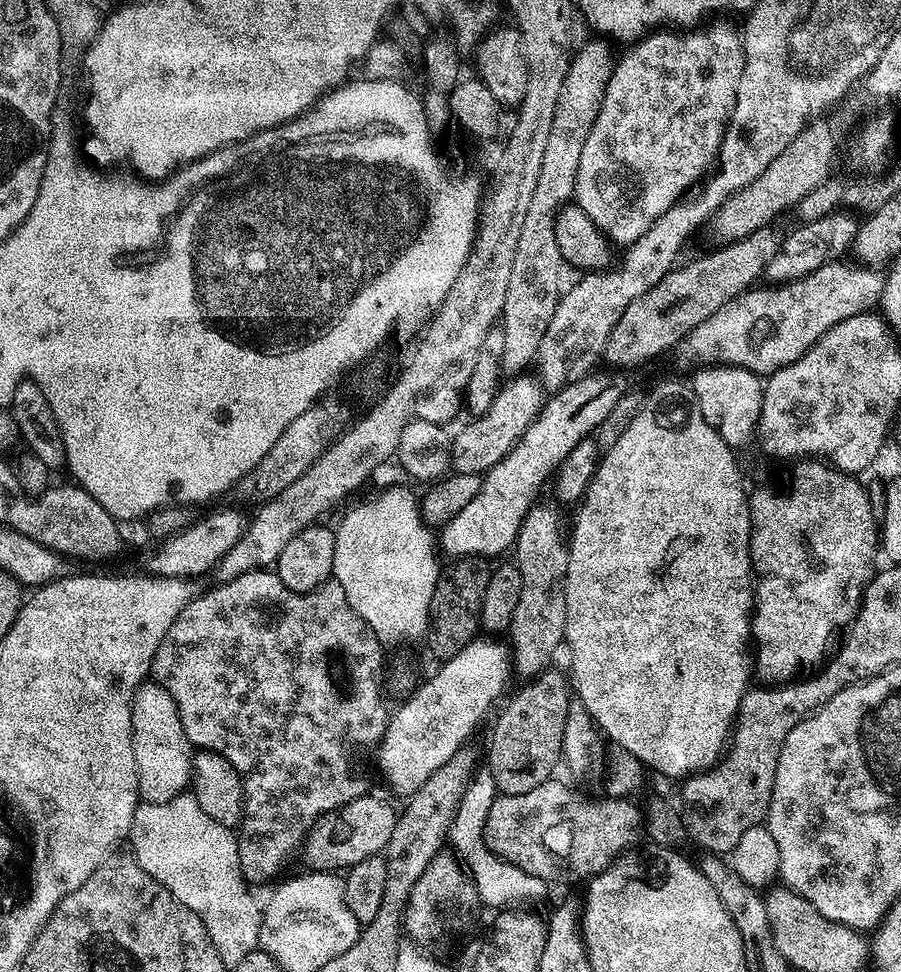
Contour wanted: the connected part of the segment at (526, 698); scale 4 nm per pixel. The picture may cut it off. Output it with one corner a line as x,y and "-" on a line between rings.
546,670
535,679
531,679
512,700
505,706
496,725
492,728
492,742
488,746
488,768
492,771
492,780
496,783
496,792
505,796
527,794
534,786
553,779
556,763
562,759
564,751
563,730
566,729
567,704
570,697
570,684
560,672

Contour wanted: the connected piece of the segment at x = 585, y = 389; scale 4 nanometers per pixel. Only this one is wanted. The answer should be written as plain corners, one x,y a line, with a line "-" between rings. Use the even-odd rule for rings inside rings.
593,371
591,374
582,377
578,382
566,386
562,390
551,393
545,399
544,405
540,408
540,413
526,426
522,438
508,451
497,464
488,472
483,473
481,488
474,498
454,514
451,521
439,529
438,544
441,549
449,552
449,557
459,558
461,556
479,556
481,558
493,558
499,552
504,552
513,547
516,536
520,533
522,522
526,514
537,503
536,495
540,492
540,487
544,484
544,479
548,475
555,473
565,458
571,454
572,448
578,446
583,440
589,439
595,433
599,424
606,421
606,416
610,414
614,406
621,398
620,380
612,372

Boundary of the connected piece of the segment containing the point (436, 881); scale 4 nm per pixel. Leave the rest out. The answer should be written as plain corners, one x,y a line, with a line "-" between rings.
444,850
432,859
430,866
426,866
422,878
414,882
408,906
402,913
402,928
413,945
424,950
437,948
440,952
448,952
471,934
480,910
482,903
476,883
465,865
463,868
448,850

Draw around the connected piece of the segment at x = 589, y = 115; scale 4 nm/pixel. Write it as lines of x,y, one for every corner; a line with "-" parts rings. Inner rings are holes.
596,38
600,40
592,40
589,44
584,44
575,49
570,66
564,75
562,82
562,94
558,94
558,106
554,106
554,122
550,125
550,135
546,138
546,154
542,154
542,170
538,170
538,186
534,186
534,198
530,198
530,210
526,214
526,219
522,222
522,234
518,234
518,250
514,250
514,262
510,266
510,283
506,290
506,302
504,303
504,314
502,317
502,327
504,330
504,341
502,342
502,362
500,363
501,373
505,377
513,378
529,371
528,367
533,367
534,361
540,355
540,343
546,334
546,326
550,326
550,318
554,318
554,310
558,310
558,302
562,295
562,287
560,288
560,280
564,280
570,273
570,265
562,258
562,250
558,250
558,238
556,237
556,221
554,219
556,213
565,204
569,203
576,195
576,179
578,178
578,162
582,158
582,146
586,146
586,138
590,134
590,130
594,126
594,122
598,118
598,110
602,106
602,98
606,94
606,86
612,77
612,66
614,63
614,55
612,56
612,48
607,44
607,39

